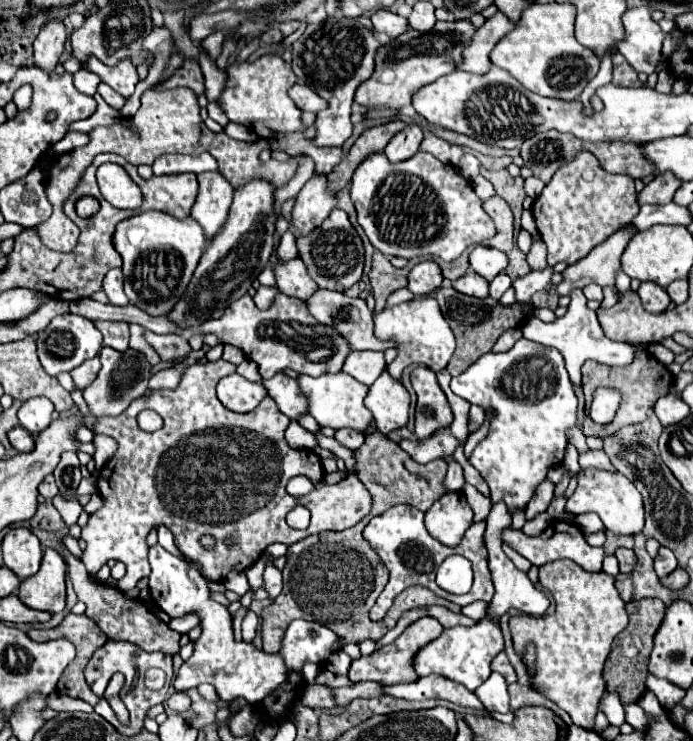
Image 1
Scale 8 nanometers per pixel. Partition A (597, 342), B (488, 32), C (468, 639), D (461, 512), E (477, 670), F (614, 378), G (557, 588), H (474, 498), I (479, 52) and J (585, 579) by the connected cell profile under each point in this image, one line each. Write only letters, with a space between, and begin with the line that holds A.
A
B I
C E
D
F
G J
H

